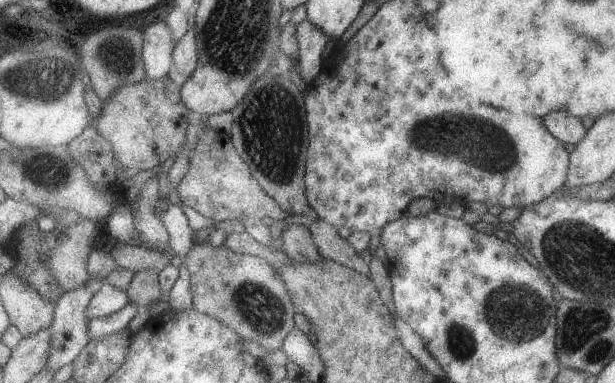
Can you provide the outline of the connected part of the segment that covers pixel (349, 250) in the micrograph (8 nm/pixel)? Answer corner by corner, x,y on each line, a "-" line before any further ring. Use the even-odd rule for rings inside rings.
322,217
317,218
309,227
322,256
370,276
370,266
362,260
362,256
354,249
350,240
338,234
338,227

